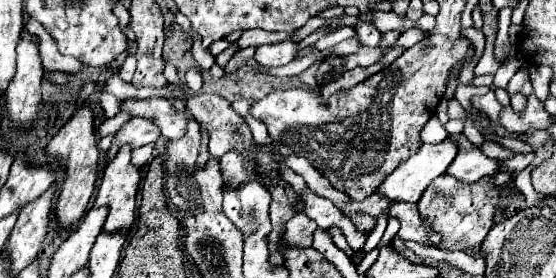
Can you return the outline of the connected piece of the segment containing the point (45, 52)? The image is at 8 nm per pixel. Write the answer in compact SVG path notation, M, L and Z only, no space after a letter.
M27 17L26 21L27 31L33 31L33 35L39 37L39 53L41 53L41 59L43 59L43 67L45 71L69 71L69 73L77 73L83 63L79 59L73 59L73 57L65 57L59 53L57 45L53 43L51 35L45 31L45 27L41 27L35 19Z

